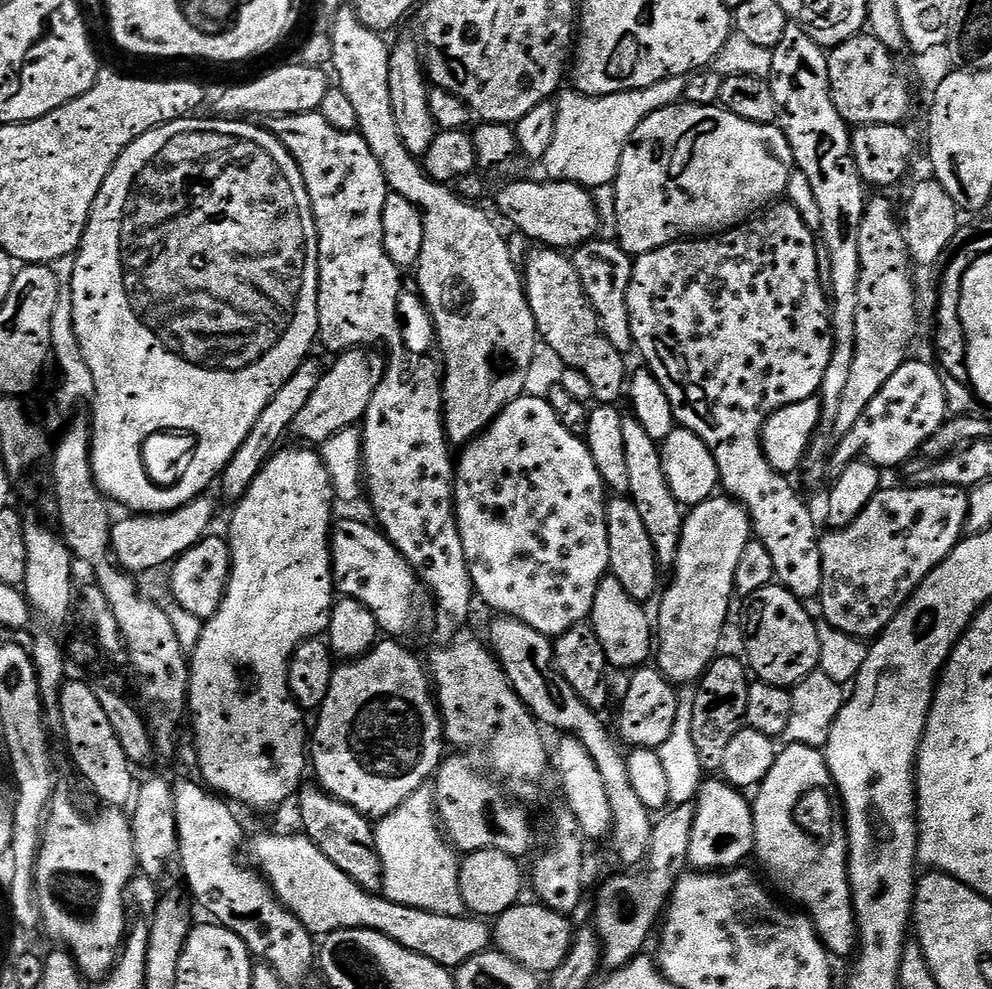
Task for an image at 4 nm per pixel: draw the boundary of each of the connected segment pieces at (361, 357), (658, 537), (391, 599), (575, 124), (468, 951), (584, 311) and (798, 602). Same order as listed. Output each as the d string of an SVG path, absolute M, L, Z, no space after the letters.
M364 346L350 348L339 353L329 368L327 365L318 382L318 390L314 390L314 395L310 402L306 402L302 414L298 414L294 425L295 435L305 436L309 440L305 440L309 445L323 446L327 440L334 438L334 434L359 425L363 421L376 388L384 379L386 364L382 356L376 352L379 351L369 351Z
M625 419L623 429L626 441L626 464L630 469L630 498L638 506L638 514L642 514L642 522L646 522L646 530L654 542L656 556L660 559L661 565L675 565L684 529L685 513L670 490L670 482L666 482L666 470L662 466L660 457L661 445L654 438L650 438L646 426L638 419Z
M360 520L335 521L332 530L332 583L335 591L341 597L349 596L362 602L362 606L366 606L366 610L374 614L381 633L389 637L404 638L400 636L408 636L411 632L430 631L432 619L438 616L431 591L422 583L408 559L388 541L383 531L369 524L363 524Z
M671 76L669 80L663 80L654 86L646 86L633 92L619 92L609 96L583 96L582 93L575 90L561 91L554 100L558 110L558 127L554 130L554 142L550 142L550 150L546 150L542 161L542 167L548 171L547 179L549 181L568 180L571 184L581 184L589 190L604 188L607 184L609 187L616 179L622 162L622 154L628 143L632 141L634 130L638 130L638 126L650 114L683 101L685 83L685 77Z
M268 832L265 836L254 837L253 840L251 837L246 852L252 855L251 863L267 880L272 888L272 893L284 903L285 908L289 908L294 913L298 922L302 922L302 926L306 926L306 930L312 933L313 937L323 938L332 932L350 930L351 928L374 930L378 934L398 942L398 946L402 946L414 954L422 954L422 958L430 958L430 962L440 964L449 970L460 968L462 962L474 958L474 954L489 951L490 945L493 943L494 932L487 919L477 918L471 914L447 916L437 912L418 910L414 906L402 906L398 902L389 900L383 894L368 892L358 882L343 873L305 834L287 836L284 832Z
M547 246L536 251L540 252L534 253L529 258L528 269L526 267L523 269L522 279L526 285L528 305L534 314L539 339L551 344L567 367L576 368L582 374L586 374L586 378L590 378L592 395L599 403L616 404L620 402L624 394L626 396L626 389L630 384L630 371L628 372L627 366L624 365L626 356L614 346L610 346L606 334L601 330L600 320L596 317L595 310L588 304L584 287L578 278L578 270L572 265L571 255Z
M779 582L767 584L753 596L747 597L746 611L743 613L746 644L746 664L751 675L759 683L773 684L779 688L791 689L817 671L820 666L820 647L818 646L817 621L807 612L805 601L795 596L789 588Z

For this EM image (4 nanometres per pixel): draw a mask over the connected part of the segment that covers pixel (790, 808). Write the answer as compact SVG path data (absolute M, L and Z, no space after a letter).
M794 743L784 747L777 751L774 766L770 766L770 774L766 774L766 778L754 792L754 856L755 859L760 859L760 864L768 871L769 878L793 900L792 904L803 909L812 920L820 941L828 952L836 958L848 955L851 957L858 948L858 933L856 911L852 905L852 887L848 881L848 830L844 806L821 749Z

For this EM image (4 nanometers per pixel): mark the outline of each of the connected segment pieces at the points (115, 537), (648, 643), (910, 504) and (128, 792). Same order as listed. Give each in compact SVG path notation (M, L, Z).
M208 494L199 496L173 512L128 514L125 520L117 519L112 526L111 550L116 563L129 574L152 572L163 564L171 565L182 553L209 535L211 528L208 527L216 516L216 504L210 497Z
M610 574L598 586L598 594L594 594L594 606L590 623L598 634L598 642L602 642L602 650L606 650L606 658L613 669L628 668L635 670L649 663L648 655L654 652L654 624L648 621L644 613L645 605L641 601L630 598L626 594L622 582Z
M946 484L907 487L885 487L876 493L876 497L862 510L862 514L858 514L858 518L854 518L854 522L850 522L850 526L825 531L820 537L820 549L822 550L822 590L818 597L818 605L820 604L821 610L824 611L823 619L827 624L851 636L861 638L875 638L879 636L883 632L884 627L899 614L907 600L916 593L917 586L948 557L950 550L954 550L954 546L959 544L965 535L968 526L968 492L965 489Z
M69 679L60 689L60 709L62 731L68 739L68 748L72 751L72 760L76 763L77 770L84 775L85 782L96 791L101 805L123 809L134 796L134 765L126 758L126 750L122 750L122 742L118 742L118 734L114 734L114 726L110 726L110 718L106 718L102 702L98 702L96 688L83 684L80 680Z

